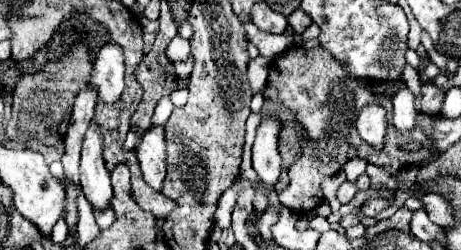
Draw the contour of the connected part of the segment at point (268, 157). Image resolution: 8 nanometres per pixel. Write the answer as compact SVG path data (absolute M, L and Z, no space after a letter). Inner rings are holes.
M274 118L262 120L252 146L252 168L260 180L274 188L280 178L280 154L278 154L278 122Z

